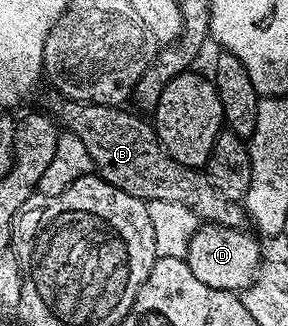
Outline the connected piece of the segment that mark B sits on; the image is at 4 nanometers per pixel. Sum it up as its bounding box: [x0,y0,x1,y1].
[49,92,247,229]

